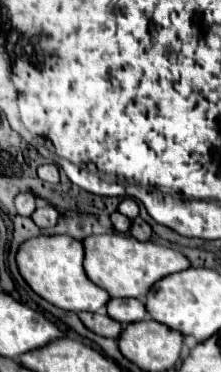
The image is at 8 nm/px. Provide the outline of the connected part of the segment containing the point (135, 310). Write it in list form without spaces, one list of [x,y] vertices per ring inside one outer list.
[[[111,299],[107,303],[107,315],[119,323],[135,323],[147,317],[147,309],[139,299]]]

